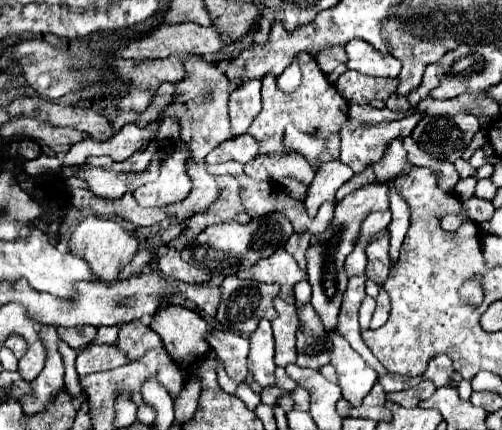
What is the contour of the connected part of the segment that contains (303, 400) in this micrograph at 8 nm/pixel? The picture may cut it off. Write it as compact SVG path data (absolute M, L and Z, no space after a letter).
M296 388L296 390L292 390L290 392L290 396L294 398L294 402L296 402L296 408L298 410L308 410L308 404L310 404L310 396L308 396L308 392L304 390L304 388Z

